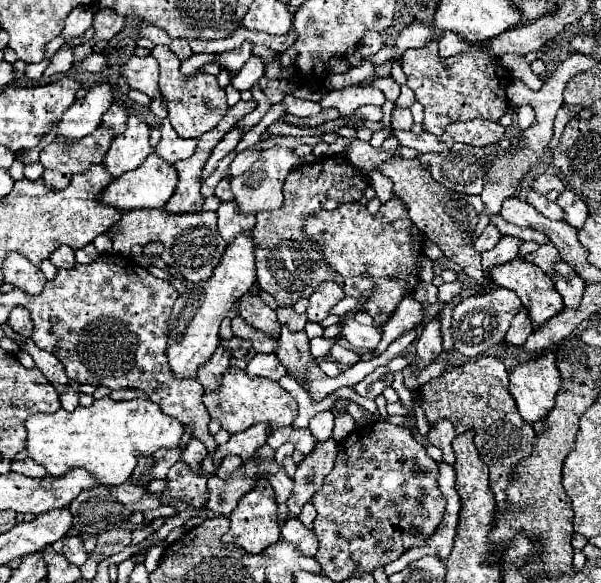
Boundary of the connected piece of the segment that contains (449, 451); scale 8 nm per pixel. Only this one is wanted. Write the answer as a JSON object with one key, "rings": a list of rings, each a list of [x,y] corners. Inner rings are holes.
{"rings":[[[441,420],[441,422],[433,424],[433,426],[431,426],[431,432],[429,432],[429,436],[427,436],[427,440],[429,440],[433,446],[437,446],[437,448],[443,450],[443,460],[445,460],[447,464],[451,464],[451,466],[455,464],[455,452],[453,452],[453,448],[451,448],[451,442],[453,442],[455,436],[457,436],[455,426],[453,426],[451,422],[447,422],[447,420]]]}

